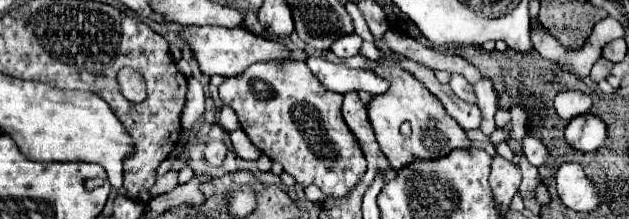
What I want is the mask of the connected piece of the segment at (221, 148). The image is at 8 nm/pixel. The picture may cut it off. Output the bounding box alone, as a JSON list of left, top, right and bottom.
[204,140,228,168]

